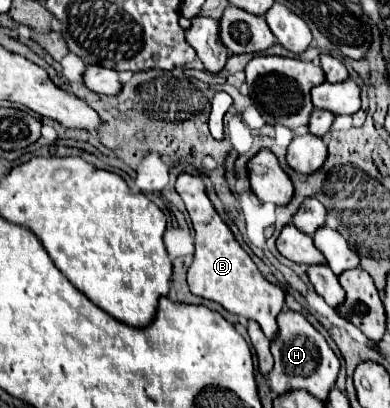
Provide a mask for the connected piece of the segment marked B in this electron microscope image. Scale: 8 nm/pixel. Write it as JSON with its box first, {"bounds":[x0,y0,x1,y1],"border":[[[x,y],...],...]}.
{"bounds":[175,172,285,340],"border":[[[187,172],[179,174],[175,188],[185,202],[187,212],[193,222],[193,228],[195,228],[195,258],[187,272],[187,282],[189,282],[191,292],[205,294],[205,298],[215,300],[217,304],[221,304],[227,312],[231,312],[235,316],[255,320],[269,340],[275,338],[275,334],[279,330],[277,314],[283,308],[285,292],[279,286],[275,286],[263,278],[263,274],[257,270],[251,256],[241,248],[241,244],[233,236],[233,232],[227,228],[227,224],[215,212],[213,204],[209,202],[209,198],[205,194],[205,186],[197,176],[191,176]]]}

